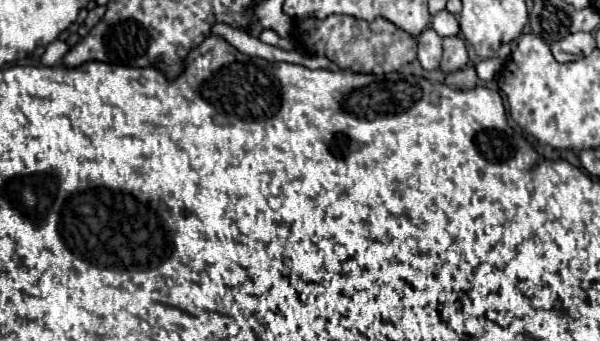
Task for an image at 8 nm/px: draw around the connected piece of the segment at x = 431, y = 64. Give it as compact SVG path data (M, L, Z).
M428 27L418 37L418 61L422 69L434 71L440 67L440 59L442 59L442 37L432 27Z

